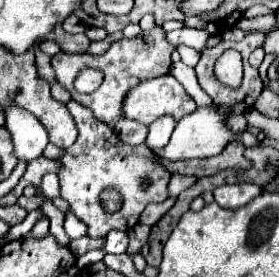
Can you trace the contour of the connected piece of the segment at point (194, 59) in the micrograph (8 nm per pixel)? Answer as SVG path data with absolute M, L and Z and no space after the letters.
M179 45L176 49L181 54L181 59L184 59L186 65L196 66L201 56L199 52L185 45Z

